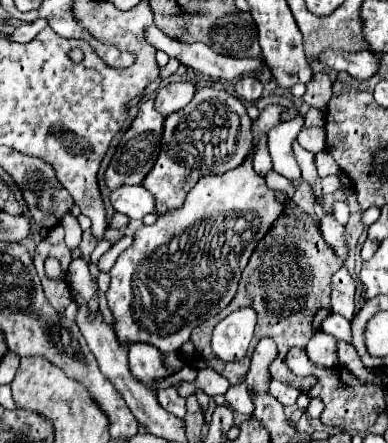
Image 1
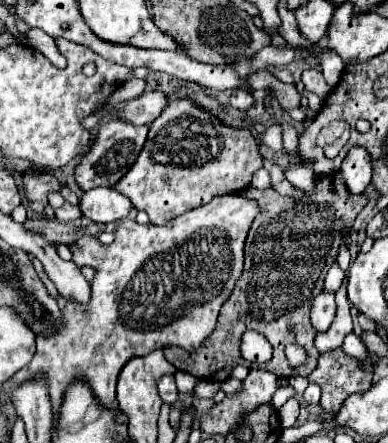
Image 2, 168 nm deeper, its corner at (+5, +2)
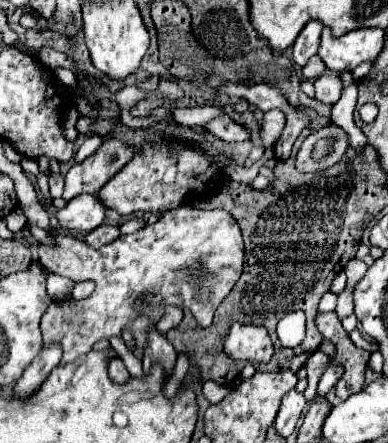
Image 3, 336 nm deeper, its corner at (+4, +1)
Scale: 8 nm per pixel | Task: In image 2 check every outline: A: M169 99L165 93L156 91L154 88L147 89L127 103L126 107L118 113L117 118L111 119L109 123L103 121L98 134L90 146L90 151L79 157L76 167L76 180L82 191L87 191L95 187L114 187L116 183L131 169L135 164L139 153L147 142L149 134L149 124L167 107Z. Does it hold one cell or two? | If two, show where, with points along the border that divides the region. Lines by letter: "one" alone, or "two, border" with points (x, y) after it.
A: two, border (117, 117), (133, 123), (148, 126)

